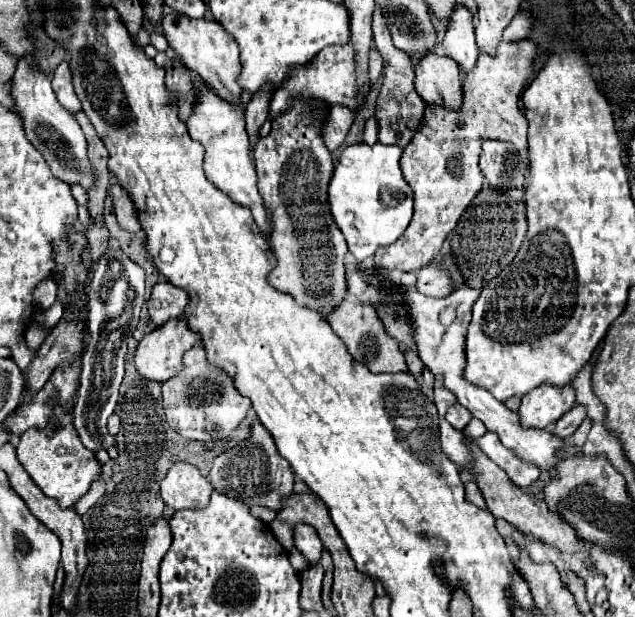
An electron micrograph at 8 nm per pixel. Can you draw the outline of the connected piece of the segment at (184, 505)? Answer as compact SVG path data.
M175 463L161 481L161 497L165 505L175 511L205 507L209 503L211 491L213 487L209 479L189 463Z

